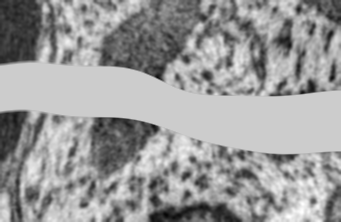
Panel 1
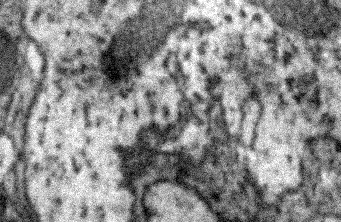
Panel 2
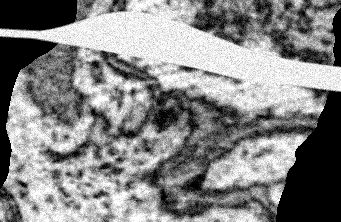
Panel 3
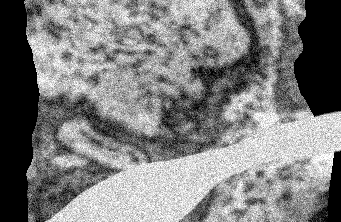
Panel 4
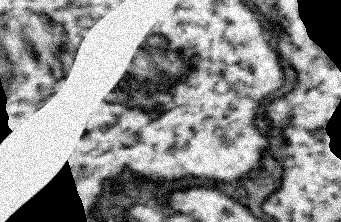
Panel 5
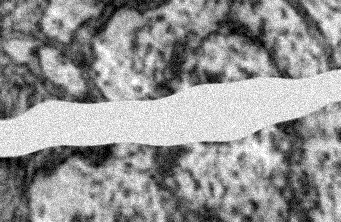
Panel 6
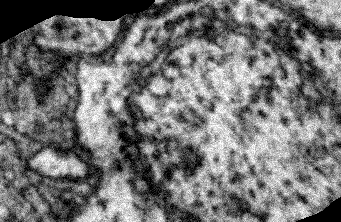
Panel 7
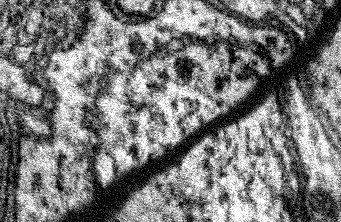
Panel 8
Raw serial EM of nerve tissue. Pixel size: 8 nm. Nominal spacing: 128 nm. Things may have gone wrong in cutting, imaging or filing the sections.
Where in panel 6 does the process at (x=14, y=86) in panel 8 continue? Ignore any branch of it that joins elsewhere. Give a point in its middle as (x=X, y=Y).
(x=61, y=72)

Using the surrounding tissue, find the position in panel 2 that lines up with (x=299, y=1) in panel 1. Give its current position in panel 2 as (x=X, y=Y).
(x=270, y=29)

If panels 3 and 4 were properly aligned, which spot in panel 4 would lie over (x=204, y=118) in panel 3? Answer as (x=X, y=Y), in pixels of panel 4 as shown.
(x=126, y=71)

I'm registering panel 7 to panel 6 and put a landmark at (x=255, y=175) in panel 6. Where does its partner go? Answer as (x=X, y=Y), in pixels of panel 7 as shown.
(x=266, y=135)

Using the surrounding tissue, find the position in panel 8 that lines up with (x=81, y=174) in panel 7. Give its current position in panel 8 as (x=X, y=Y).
(x=53, y=120)

